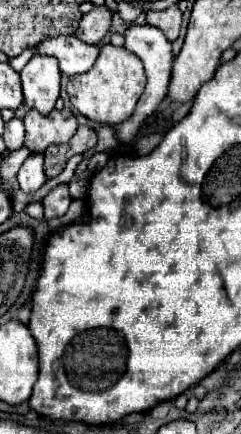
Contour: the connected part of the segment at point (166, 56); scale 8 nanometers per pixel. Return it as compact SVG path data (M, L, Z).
M132 24L132 26L124 32L124 48L130 50L130 52L134 52L134 54L142 60L144 70L146 70L146 78L148 78L146 90L144 90L144 94L140 96L138 106L136 106L132 118L128 118L128 120L122 122L120 126L116 126L116 138L118 138L120 142L130 142L130 140L134 138L134 134L138 132L140 124L144 122L144 118L150 116L150 114L156 110L156 106L158 106L158 104L164 100L164 96L166 96L166 90L168 90L168 84L170 84L170 66L172 66L174 54L172 54L172 46L170 46L170 42L166 40L164 32L162 32L160 28L154 28L154 26L148 26L148 24L144 24L144 26Z

